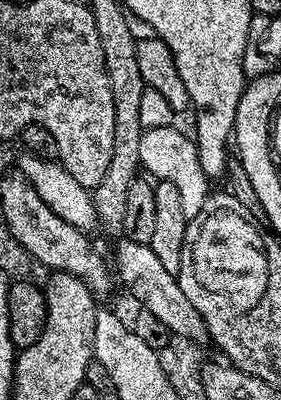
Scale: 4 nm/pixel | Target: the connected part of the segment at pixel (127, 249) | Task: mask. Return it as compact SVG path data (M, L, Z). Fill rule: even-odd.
M121 238L120 244L116 247L116 267L114 263L114 271L124 282L124 287L165 327L168 331L173 331L180 339L193 339L194 342L200 343L203 339L209 338L208 326L204 324L204 319L198 313L198 309L194 309L194 305L190 305L190 297L186 297L186 293L182 293L182 285L179 278L168 272L163 266L162 261L158 261L158 256L154 254L154 249L146 243L135 243L129 239Z

